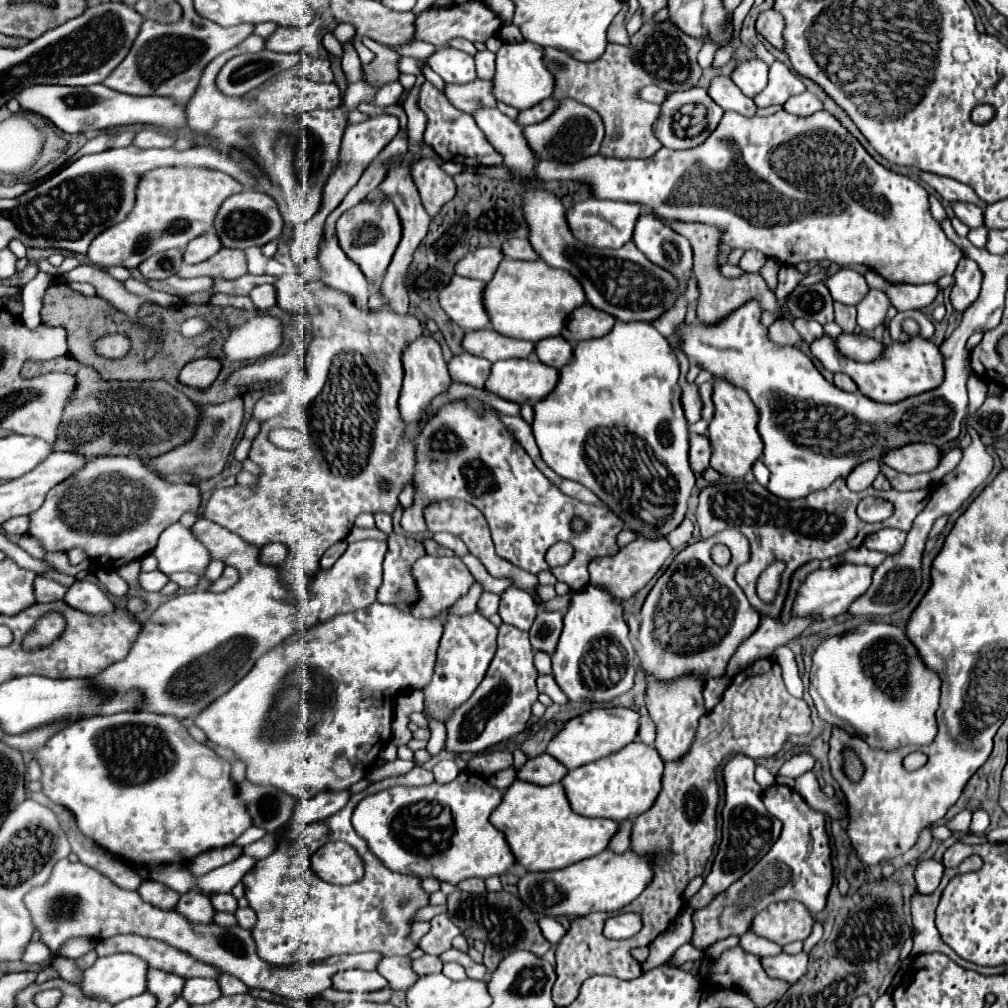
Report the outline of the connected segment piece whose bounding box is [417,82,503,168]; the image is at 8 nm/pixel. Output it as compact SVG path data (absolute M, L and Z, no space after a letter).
M423 82L421 90L419 90L417 104L425 112L425 116L427 116L425 142L443 160L459 162L459 164L469 166L469 168L473 168L473 166L493 166L493 164L501 164L503 162L501 154L497 154L495 148L487 142L487 138L483 138L483 132L475 124L473 116L469 116L465 112L459 112L441 92L437 92L437 88L433 88L431 82Z

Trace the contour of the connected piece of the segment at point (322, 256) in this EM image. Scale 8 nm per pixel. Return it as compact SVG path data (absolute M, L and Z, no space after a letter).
M327 236L321 240L319 246L319 264L321 264L321 280L341 292L349 292L355 296L359 306L367 306L369 298L369 284L363 276L363 272L341 252L341 246L337 244L337 236Z

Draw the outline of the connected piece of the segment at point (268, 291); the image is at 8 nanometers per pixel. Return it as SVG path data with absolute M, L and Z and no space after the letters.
M261 284L261 286L253 288L249 296L257 310L267 310L277 304L277 292L275 292L275 286L271 286L271 284Z

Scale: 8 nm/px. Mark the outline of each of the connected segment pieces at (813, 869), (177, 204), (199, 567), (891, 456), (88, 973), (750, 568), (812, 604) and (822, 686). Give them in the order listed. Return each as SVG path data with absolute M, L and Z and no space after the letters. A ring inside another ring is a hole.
M779 784L763 792L763 804L775 818L783 822L783 832L767 856L763 856L761 862L749 870L749 874L733 882L707 908L693 912L695 930L691 944L699 950L705 950L709 944L729 934L743 936L751 926L753 916L765 910L771 902L797 900L803 902L811 914L821 912L827 904L827 894L833 886L833 864L829 834L825 830L825 816L813 812L793 788Z
M155 168L153 172L147 172L141 178L141 184L137 186L137 202L129 218L101 232L89 246L87 260L101 268L107 266L137 268L143 260L147 260L157 252L185 246L187 248L183 252L183 260L187 264L199 264L203 260L209 260L223 248L219 236L211 230L213 218L221 208L221 204L229 196L241 190L243 186L237 180L217 170Z
M179 522L161 534L151 554L157 558L157 570L167 576L173 572L201 574L211 560L207 548L189 528L183 528Z
M907 444L893 452L885 452L879 462L889 464L889 468L897 468L897 472L903 474L917 474L933 470L939 464L939 458L941 452L935 444Z
M113 954L97 958L93 966L83 970L81 990L109 1004L119 1004L127 998L145 992L147 964L133 954Z
M735 480L735 482L719 482L719 484L703 488L699 494L699 506L697 506L695 518L701 528L703 538L709 538L715 532L721 532L727 528L739 530L743 536L747 536L749 546L751 546L751 558L749 562L739 566L735 580L743 588L747 600L753 604L757 612L779 616L787 588L789 588L789 578L799 566L803 566L809 560L825 560L849 548L859 548L863 544L863 538L877 530L877 524L865 524L855 514L857 504L865 496L893 496L893 504L895 504L893 528L905 530L905 532L909 532L917 514L921 514L925 506L929 504L929 490L913 490L913 492L889 490L881 494L875 488L867 488L863 492L853 492L847 488L845 480L835 480L823 492L813 492L801 500L789 502L789 500L773 496L767 488L763 488L757 482L747 484L743 480ZM775 560L785 562L785 570L781 574L781 586L773 602L763 602L757 596L757 578Z
M839 564L831 566L827 570L815 570L811 572L805 582L799 586L791 616L793 618L811 618L813 622L825 622L837 616L843 616L849 612L849 604L857 600L857 596L865 594L865 590L871 586L871 566L857 566L857 564Z
M863 622L855 632L827 640L813 654L809 684L819 718L885 752L935 740L941 680L937 672L923 664L905 628Z

